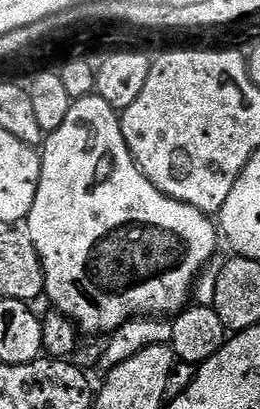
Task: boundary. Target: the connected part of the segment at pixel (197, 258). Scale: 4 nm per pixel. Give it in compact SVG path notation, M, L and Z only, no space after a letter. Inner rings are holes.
M93 93L81 99L73 99L66 121L62 121L59 129L51 132L42 144L38 193L34 197L34 205L26 220L26 233L42 261L46 299L49 299L53 303L51 306L65 318L71 320L83 334L85 331L88 334L86 336L96 337L99 336L96 335L99 331L104 331L103 333L117 331L123 323L128 323L131 319L171 316L173 313L179 312L189 302L196 280L217 254L215 251L218 227L213 220L211 223L208 219L211 218L205 212L170 198L144 176L142 169L136 164L126 145L126 137L122 137L120 115L110 105L106 105L106 101L102 101L100 95Z

